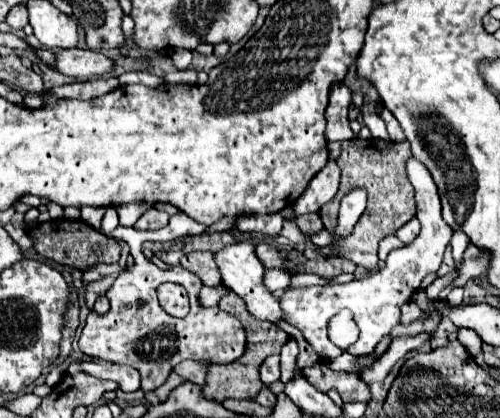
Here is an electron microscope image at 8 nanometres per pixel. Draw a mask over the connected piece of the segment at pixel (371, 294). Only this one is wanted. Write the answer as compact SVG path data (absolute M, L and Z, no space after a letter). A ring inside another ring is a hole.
M415 157L407 159L407 177L415 189L415 201L417 201L417 219L421 221L421 233L413 243L409 243L403 249L393 249L387 257L387 263L377 273L351 281L351 283L335 283L327 287L295 287L287 289L281 297L281 307L285 313L285 319L295 325L303 337L313 345L313 349L323 359L335 359L343 351L329 343L327 339L327 323L329 319L339 313L341 309L349 309L355 315L355 323L361 331L359 339L349 347L351 355L369 355L377 347L383 335L387 335L395 325L399 325L401 317L401 301L409 301L409 295L415 293L415 289L421 285L423 277L427 273L437 273L443 261L443 251L449 245L451 239L451 227L441 219L441 203L437 195L437 185L427 171L427 167L417 161Z

